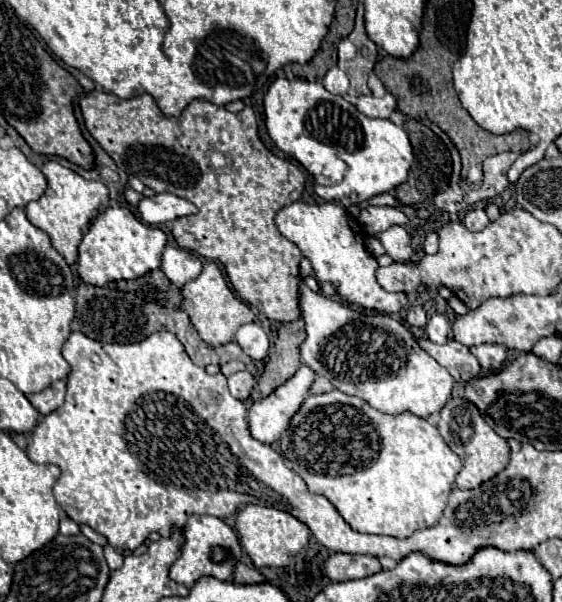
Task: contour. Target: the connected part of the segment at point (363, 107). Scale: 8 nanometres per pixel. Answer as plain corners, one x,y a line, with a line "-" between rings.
389,92
383,98
359,96
359,100
357,100
357,110
369,118
389,118
389,114
395,110
395,106
397,106
397,100

